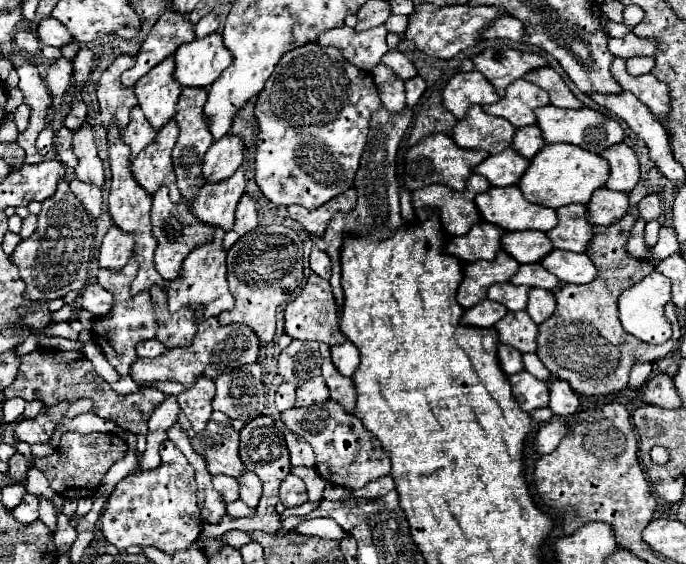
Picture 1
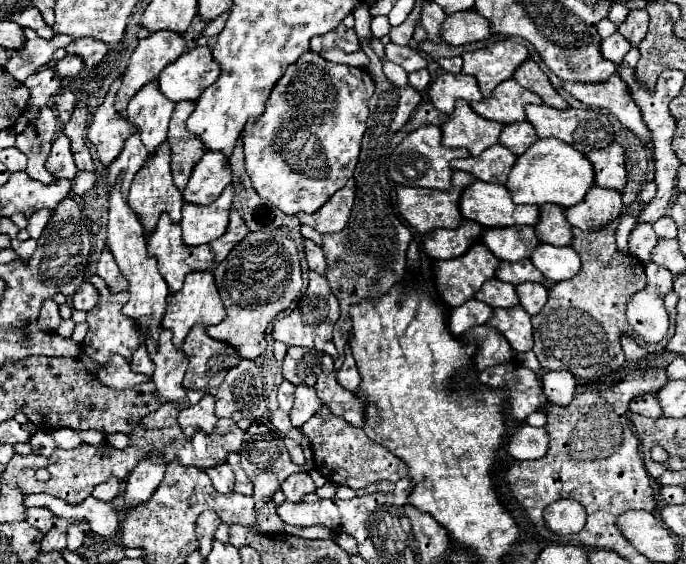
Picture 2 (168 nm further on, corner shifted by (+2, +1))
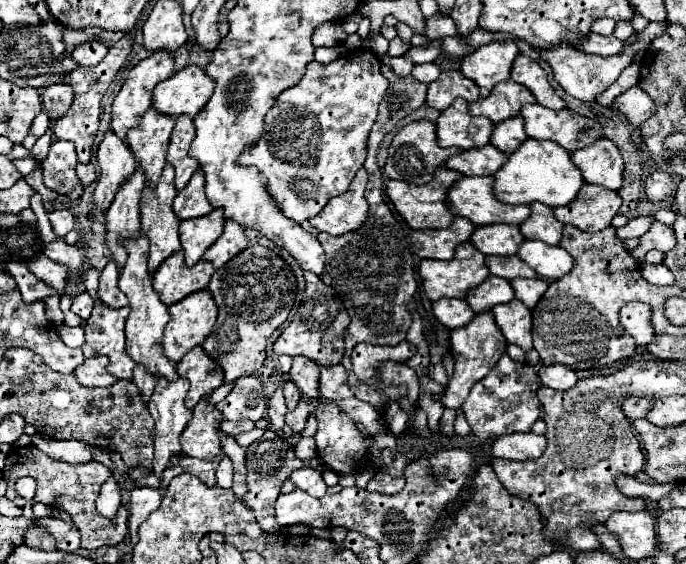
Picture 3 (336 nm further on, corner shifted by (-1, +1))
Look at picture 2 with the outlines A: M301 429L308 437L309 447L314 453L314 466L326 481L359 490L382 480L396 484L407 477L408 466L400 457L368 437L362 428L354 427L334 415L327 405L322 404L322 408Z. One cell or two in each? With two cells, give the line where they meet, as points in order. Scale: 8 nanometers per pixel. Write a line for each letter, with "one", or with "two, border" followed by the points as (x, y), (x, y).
A: one

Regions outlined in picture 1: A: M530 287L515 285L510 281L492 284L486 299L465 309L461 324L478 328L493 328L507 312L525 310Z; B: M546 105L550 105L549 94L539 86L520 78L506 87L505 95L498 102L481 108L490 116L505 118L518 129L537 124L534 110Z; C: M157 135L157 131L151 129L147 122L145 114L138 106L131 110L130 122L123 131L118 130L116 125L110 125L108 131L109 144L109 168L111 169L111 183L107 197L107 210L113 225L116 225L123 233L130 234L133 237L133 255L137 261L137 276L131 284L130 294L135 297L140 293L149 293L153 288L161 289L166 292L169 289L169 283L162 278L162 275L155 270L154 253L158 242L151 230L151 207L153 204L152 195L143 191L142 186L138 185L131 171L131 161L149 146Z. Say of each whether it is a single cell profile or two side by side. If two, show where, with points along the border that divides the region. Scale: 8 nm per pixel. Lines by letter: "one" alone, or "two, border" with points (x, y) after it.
A: two, border (487, 296), (489, 299), (501, 303), (508, 311)
B: one
C: two, border (121, 131), (120, 139), (129, 148), (131, 160)

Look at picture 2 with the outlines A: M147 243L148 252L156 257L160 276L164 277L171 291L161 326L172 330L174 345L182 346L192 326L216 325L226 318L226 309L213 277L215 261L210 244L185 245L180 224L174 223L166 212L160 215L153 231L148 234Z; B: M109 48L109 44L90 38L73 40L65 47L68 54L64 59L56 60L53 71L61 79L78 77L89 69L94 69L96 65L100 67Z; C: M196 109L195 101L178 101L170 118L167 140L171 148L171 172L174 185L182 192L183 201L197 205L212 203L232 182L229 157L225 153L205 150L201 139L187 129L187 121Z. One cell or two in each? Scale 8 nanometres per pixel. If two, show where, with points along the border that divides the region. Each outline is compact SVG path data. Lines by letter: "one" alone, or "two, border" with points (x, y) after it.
A: two, border (214, 265), (204, 270), (190, 272), (184, 278), (181, 287), (171, 293)
B: two, border (68, 54), (72, 53), (81, 58), (84, 71)
C: two, border (205, 150), (195, 163), (183, 191)

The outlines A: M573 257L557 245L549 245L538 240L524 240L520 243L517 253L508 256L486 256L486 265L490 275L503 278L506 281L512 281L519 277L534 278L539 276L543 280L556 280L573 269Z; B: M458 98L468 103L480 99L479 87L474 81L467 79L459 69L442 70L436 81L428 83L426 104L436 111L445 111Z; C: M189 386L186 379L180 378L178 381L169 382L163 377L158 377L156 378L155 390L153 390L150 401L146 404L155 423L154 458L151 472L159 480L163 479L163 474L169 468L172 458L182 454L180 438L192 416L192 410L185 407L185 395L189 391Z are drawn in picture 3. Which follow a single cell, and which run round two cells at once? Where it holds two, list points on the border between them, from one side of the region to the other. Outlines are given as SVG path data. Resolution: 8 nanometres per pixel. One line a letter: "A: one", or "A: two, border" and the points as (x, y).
A: two, border (515, 254), (528, 264), (537, 275)
B: one
C: one

